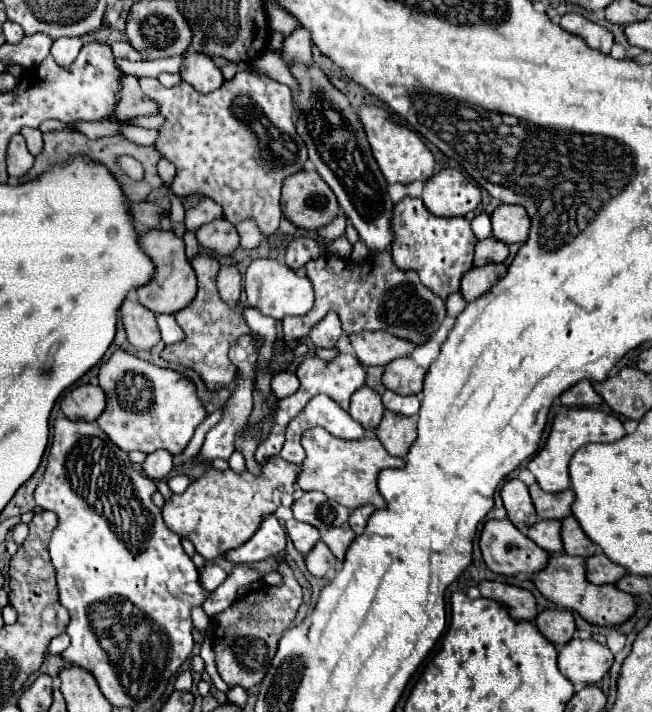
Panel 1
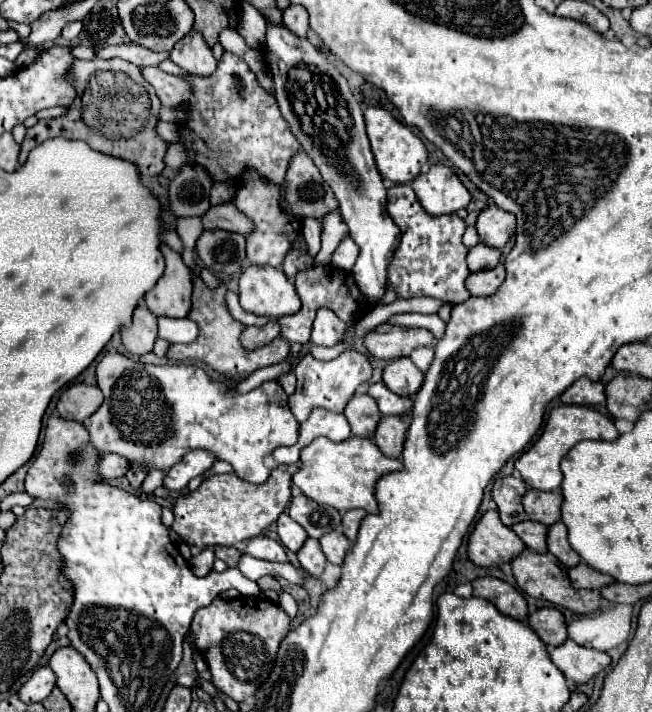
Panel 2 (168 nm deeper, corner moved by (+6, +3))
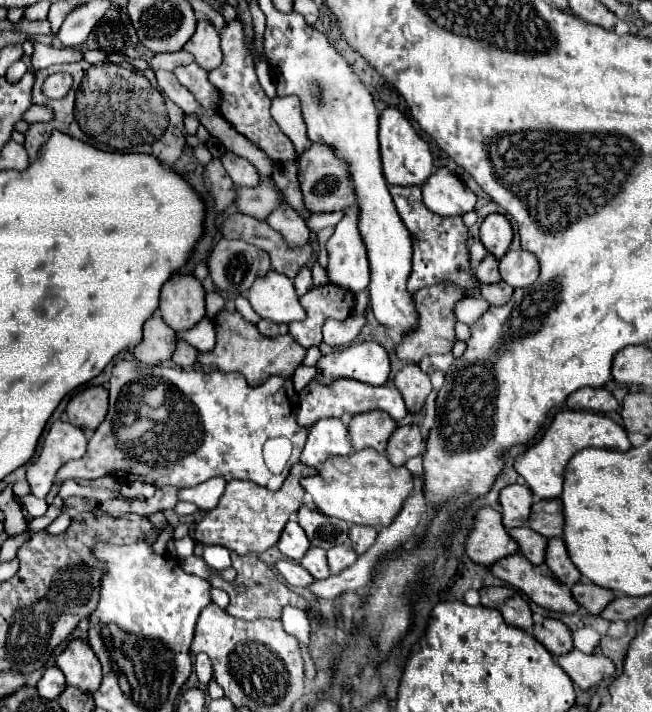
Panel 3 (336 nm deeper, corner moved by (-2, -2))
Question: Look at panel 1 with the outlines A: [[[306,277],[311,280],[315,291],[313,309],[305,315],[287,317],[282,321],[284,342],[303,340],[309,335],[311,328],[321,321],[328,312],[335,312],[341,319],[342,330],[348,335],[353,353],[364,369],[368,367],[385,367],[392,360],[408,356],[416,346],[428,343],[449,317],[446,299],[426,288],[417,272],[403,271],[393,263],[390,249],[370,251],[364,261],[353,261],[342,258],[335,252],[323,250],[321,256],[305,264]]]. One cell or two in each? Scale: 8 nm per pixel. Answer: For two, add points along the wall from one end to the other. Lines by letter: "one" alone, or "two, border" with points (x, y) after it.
A: two, border (347, 334), (365, 329), (381, 330), (398, 338), (406, 339), (416, 345)

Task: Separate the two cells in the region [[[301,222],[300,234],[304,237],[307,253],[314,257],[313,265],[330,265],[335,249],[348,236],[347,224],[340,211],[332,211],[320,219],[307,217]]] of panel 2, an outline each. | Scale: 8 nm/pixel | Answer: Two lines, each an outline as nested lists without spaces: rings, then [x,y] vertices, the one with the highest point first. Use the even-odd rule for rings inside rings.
[[[338,210],[320,217],[320,224],[322,226],[320,250],[313,258],[313,265],[316,267],[330,265],[335,249],[339,246],[340,241],[348,236],[347,224]]]
[[[307,217],[301,220],[301,222],[302,229],[300,229],[300,234],[304,237],[305,248],[309,256],[315,258],[320,250],[322,230],[320,219]]]

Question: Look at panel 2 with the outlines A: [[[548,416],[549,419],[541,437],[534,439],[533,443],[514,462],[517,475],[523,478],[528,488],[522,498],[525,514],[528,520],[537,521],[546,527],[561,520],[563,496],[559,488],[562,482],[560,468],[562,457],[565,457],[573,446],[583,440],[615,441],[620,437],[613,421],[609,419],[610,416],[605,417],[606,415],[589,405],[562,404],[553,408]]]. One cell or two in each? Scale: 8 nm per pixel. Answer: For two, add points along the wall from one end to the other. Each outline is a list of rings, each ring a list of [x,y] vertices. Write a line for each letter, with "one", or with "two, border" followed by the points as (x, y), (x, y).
A: two, border (528, 489), (536, 488), (538, 490), (558, 491)

